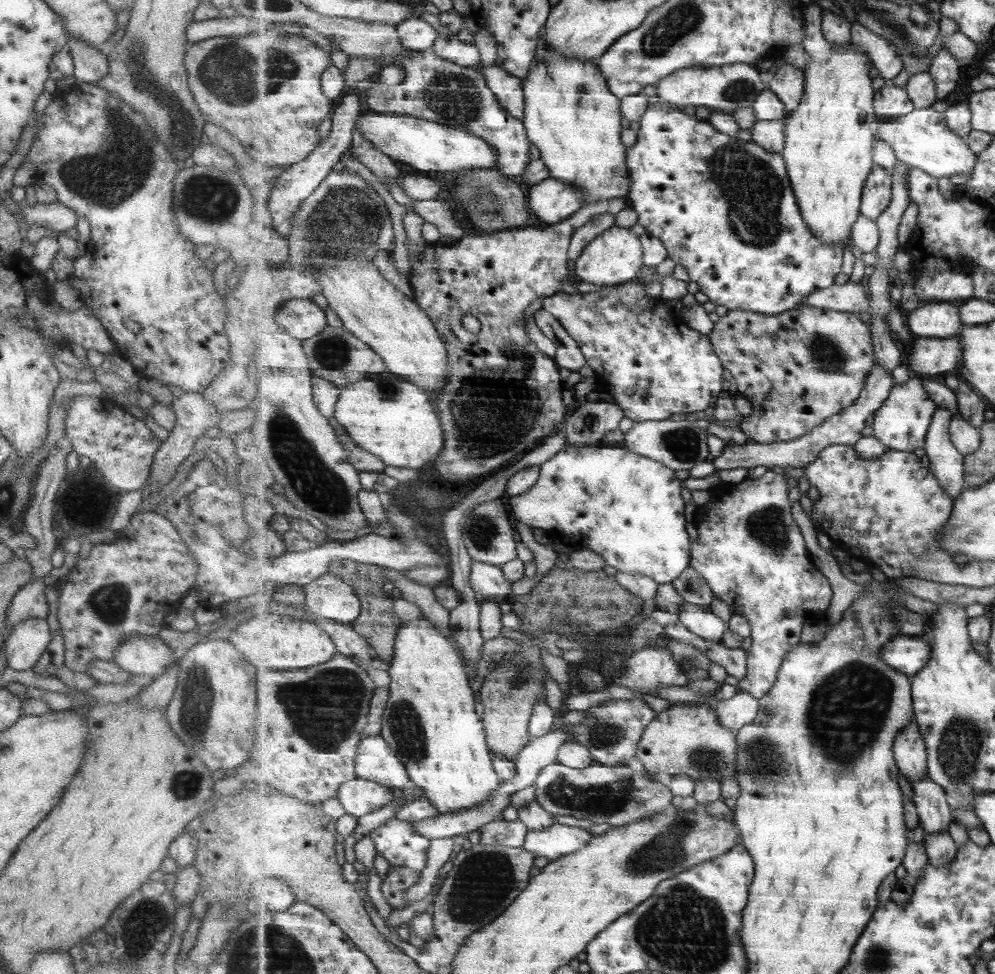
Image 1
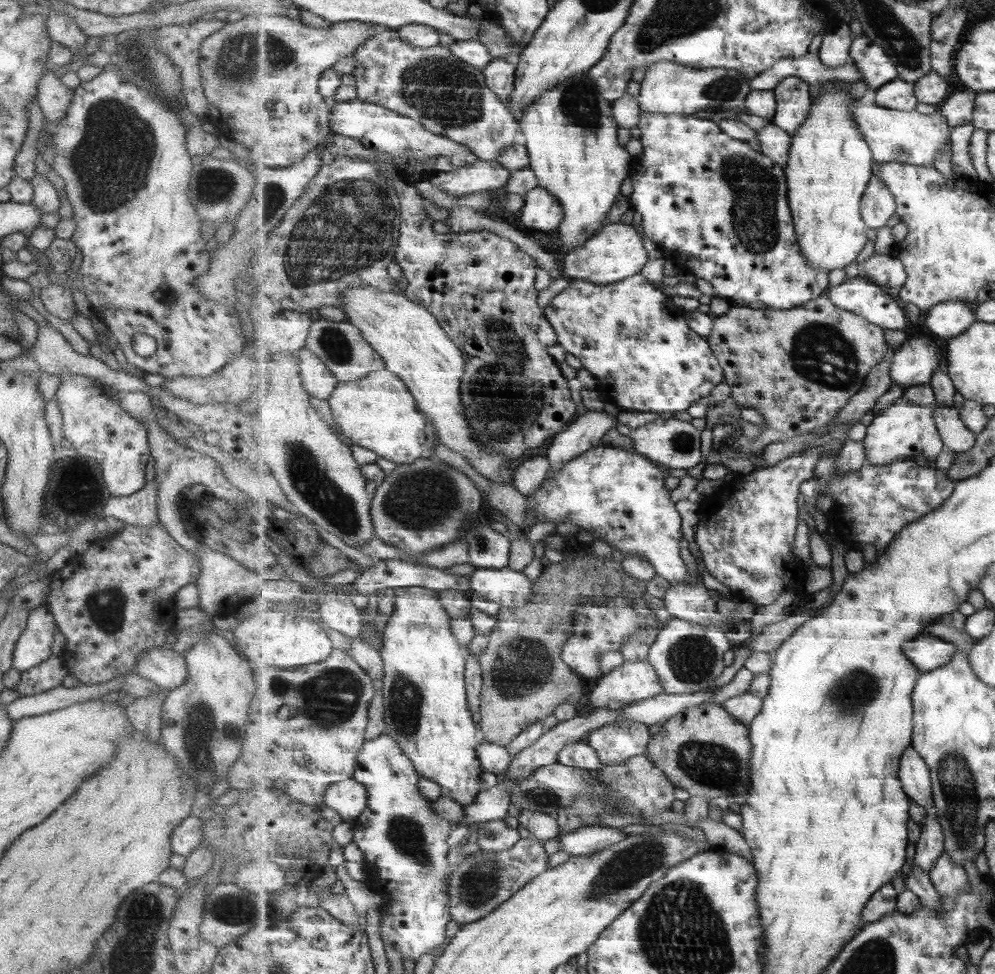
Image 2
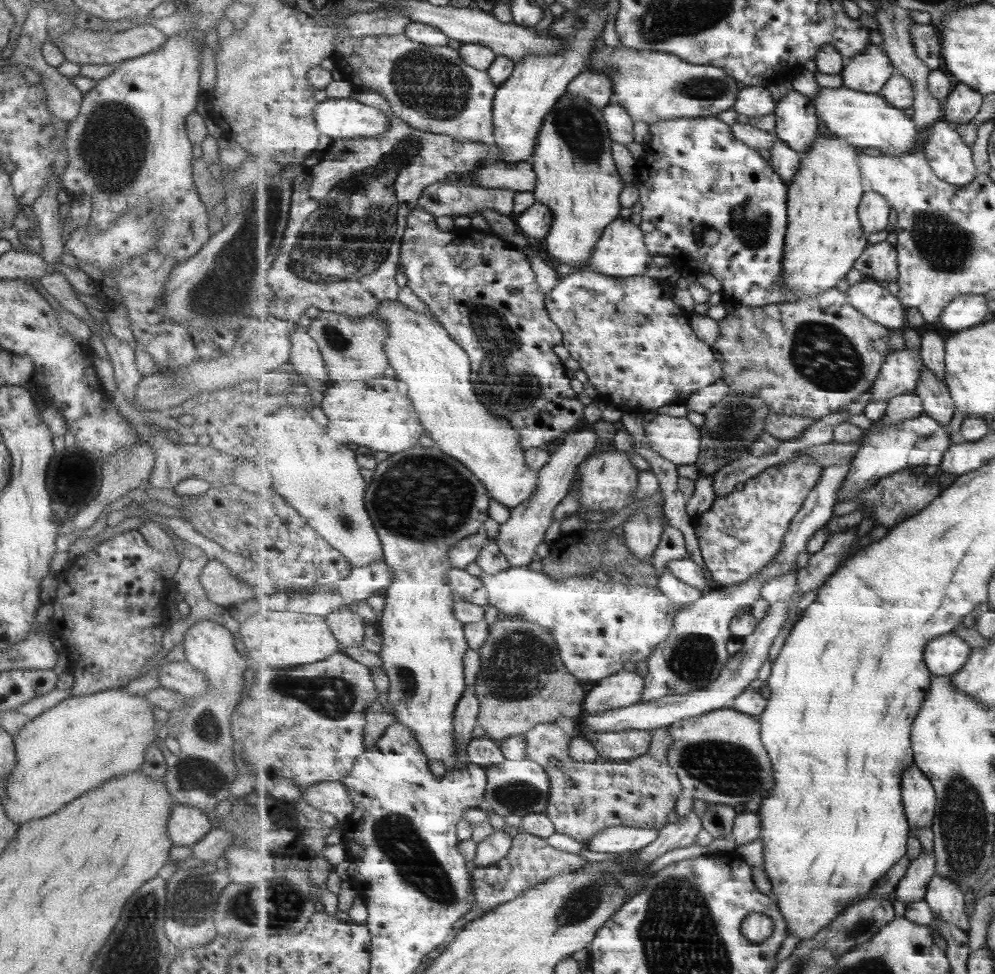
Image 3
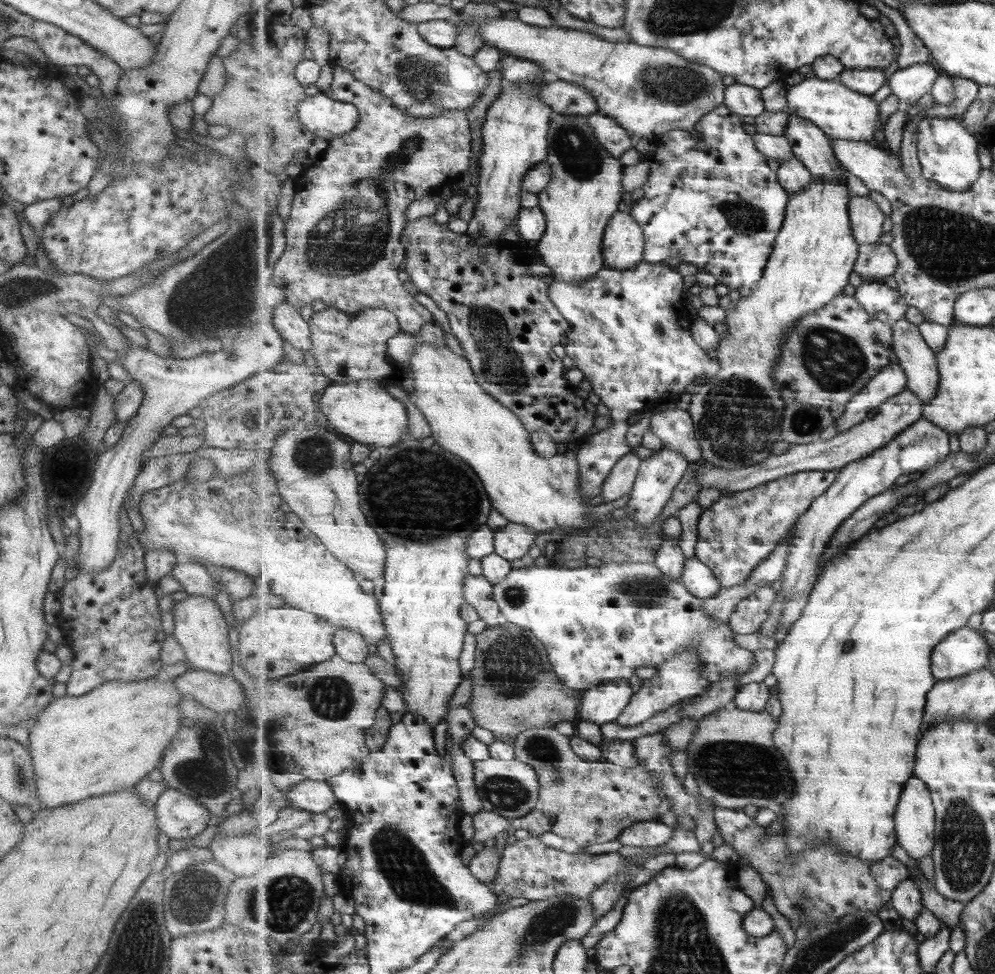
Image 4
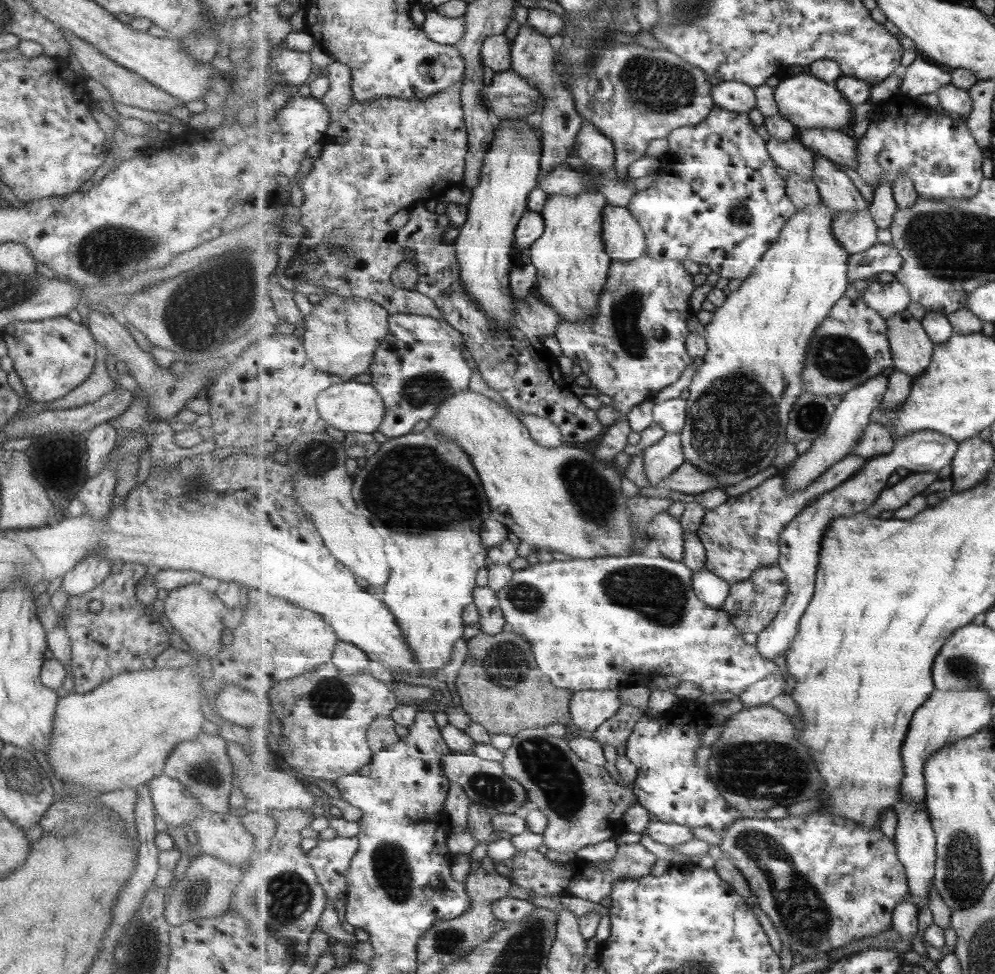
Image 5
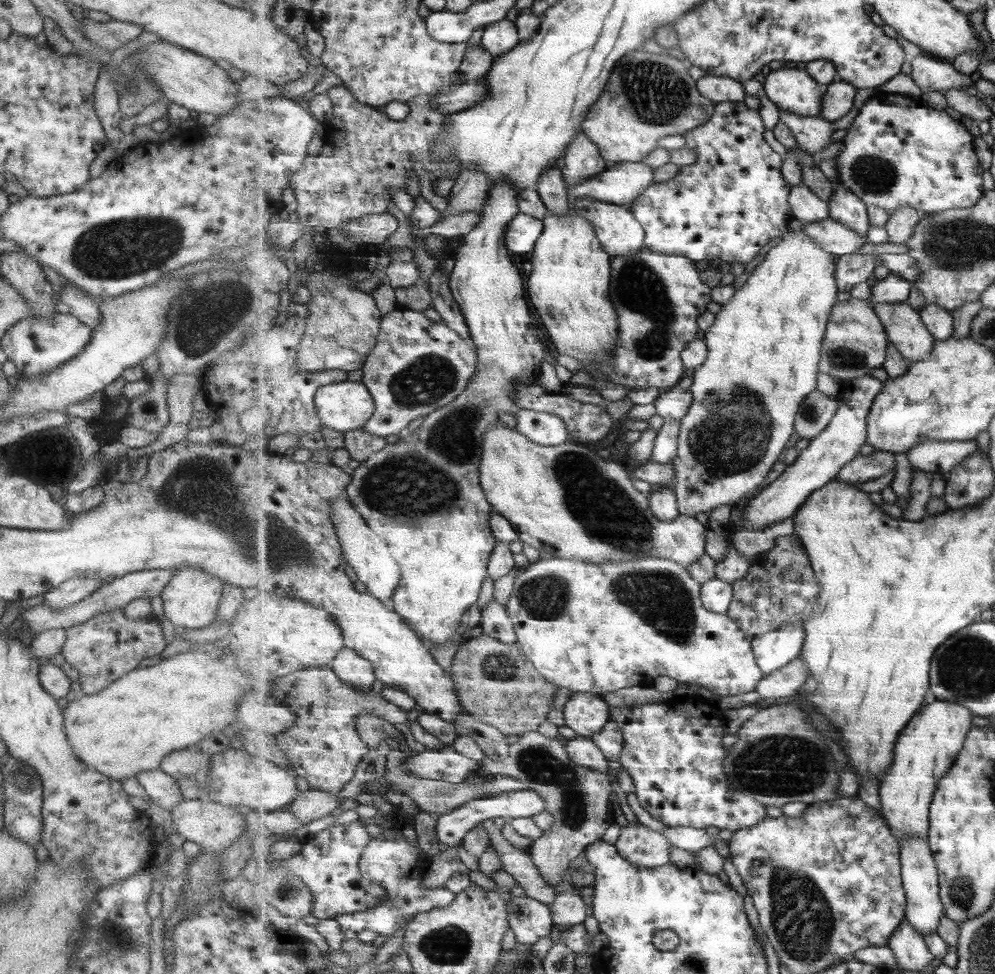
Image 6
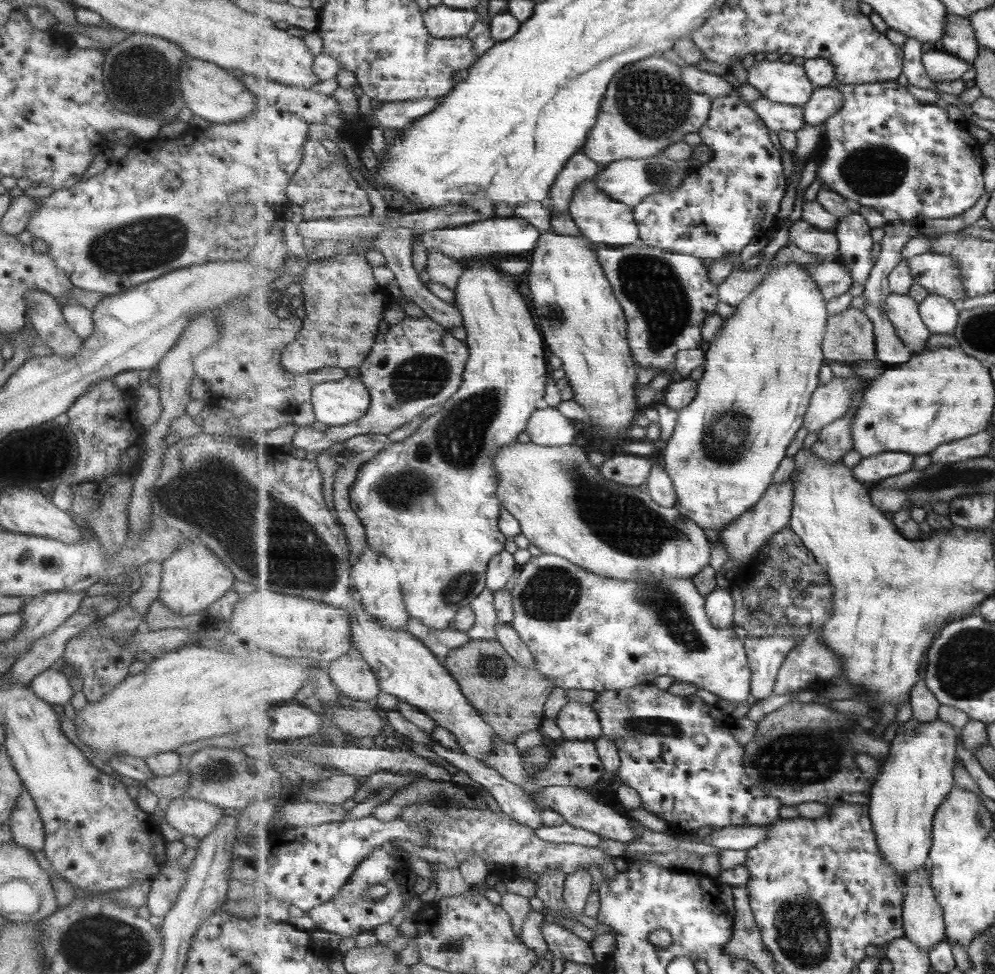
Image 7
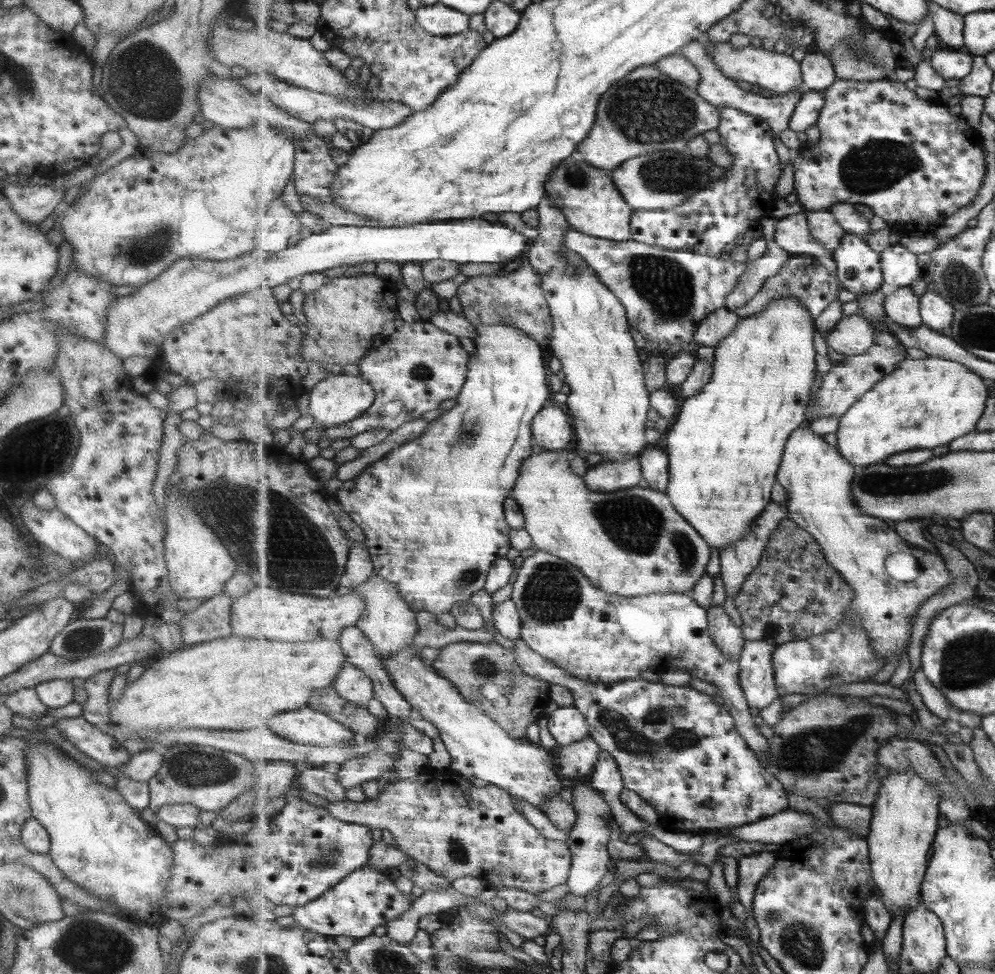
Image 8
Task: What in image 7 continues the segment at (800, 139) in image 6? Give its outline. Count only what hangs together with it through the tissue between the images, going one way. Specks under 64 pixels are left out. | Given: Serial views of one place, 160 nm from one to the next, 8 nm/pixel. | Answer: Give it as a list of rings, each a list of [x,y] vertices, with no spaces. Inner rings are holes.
[[[761,97],[758,100],[749,102],[749,107],[761,116],[769,131],[777,134],[782,131],[797,133],[801,128],[807,126],[804,108],[801,106],[772,102]]]

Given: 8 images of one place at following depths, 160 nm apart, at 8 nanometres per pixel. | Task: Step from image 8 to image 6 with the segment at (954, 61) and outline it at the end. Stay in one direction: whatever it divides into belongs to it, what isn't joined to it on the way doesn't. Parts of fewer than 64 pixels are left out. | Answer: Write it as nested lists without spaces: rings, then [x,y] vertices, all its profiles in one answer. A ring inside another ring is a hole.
[[[919,54],[911,64],[913,69],[910,76],[923,92],[960,89],[974,86],[976,82],[976,77],[957,70],[953,62],[931,54]]]

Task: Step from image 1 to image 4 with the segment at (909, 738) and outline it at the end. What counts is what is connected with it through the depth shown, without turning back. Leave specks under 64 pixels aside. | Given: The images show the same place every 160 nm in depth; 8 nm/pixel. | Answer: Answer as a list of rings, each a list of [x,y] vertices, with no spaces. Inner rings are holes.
[[[913,775],[905,785],[895,813],[897,843],[915,861],[931,857],[936,848],[936,808],[929,787]]]

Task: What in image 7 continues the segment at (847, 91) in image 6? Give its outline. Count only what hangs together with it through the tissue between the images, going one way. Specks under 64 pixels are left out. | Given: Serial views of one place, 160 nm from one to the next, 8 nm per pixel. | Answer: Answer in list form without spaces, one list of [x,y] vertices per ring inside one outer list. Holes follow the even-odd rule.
[[[834,86],[815,88],[811,100],[803,107],[805,122],[813,127],[824,125],[843,108],[843,100],[842,92]]]

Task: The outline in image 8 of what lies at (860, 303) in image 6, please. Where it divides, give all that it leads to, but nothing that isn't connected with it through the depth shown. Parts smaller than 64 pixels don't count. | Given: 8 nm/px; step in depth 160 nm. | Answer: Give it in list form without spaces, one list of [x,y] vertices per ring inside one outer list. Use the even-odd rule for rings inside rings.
[[[861,314],[843,317],[827,336],[827,346],[847,356],[865,354],[876,344],[876,328]]]

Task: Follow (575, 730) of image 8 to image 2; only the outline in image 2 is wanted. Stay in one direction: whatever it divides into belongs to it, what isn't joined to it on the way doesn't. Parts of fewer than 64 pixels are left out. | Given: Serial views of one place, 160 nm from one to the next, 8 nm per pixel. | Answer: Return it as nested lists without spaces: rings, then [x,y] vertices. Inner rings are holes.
[[[647,661],[624,663],[601,676],[590,694],[589,708],[605,708],[609,702],[638,703],[663,693],[653,664]]]

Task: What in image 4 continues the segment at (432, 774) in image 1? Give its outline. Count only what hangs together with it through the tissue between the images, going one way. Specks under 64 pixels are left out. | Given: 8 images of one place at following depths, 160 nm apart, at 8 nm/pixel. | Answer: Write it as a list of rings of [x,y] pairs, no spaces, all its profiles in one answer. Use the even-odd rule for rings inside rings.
[[[408,435],[403,440],[399,441],[397,444],[390,446],[387,449],[387,452],[381,456],[381,460],[376,460],[373,464],[368,465],[367,473],[363,481],[360,484],[360,493],[362,501],[360,502],[361,510],[368,516],[368,521],[375,527],[376,531],[381,535],[381,538],[384,539],[385,544],[388,548],[388,560],[386,565],[386,574],[385,574],[385,584],[384,584],[384,593],[382,594],[380,601],[381,612],[383,612],[383,616],[385,616],[385,626],[387,626],[388,632],[388,641],[390,642],[390,646],[392,647],[393,655],[395,656],[395,666],[398,668],[399,676],[401,677],[402,683],[404,684],[403,696],[407,701],[408,707],[410,708],[411,714],[417,714],[417,716],[423,716],[425,720],[427,720],[427,724],[431,726],[431,728],[437,728],[437,724],[441,722],[441,720],[445,720],[448,716],[449,708],[448,708],[448,700],[455,694],[454,690],[457,690],[457,687],[464,681],[461,666],[461,656],[463,654],[463,650],[465,648],[465,640],[467,634],[467,625],[468,623],[461,617],[461,608],[465,605],[467,601],[465,598],[465,579],[469,578],[471,571],[469,568],[469,563],[471,562],[470,554],[468,553],[468,540],[469,537],[472,536],[476,530],[479,530],[481,526],[487,524],[487,520],[489,520],[489,514],[491,514],[491,510],[494,509],[492,506],[492,499],[489,498],[488,491],[486,490],[484,482],[481,480],[481,477],[473,470],[473,467],[469,466],[468,462],[465,462],[462,458],[459,458],[456,454],[449,454],[447,450],[443,450],[439,443],[433,439],[432,437],[425,438],[425,440],[415,440],[415,438],[411,438],[411,435]]]

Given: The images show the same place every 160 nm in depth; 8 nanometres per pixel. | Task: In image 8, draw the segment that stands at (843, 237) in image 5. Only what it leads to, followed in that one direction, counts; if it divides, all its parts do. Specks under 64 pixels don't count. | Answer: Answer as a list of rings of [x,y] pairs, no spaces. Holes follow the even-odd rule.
[[[805,211],[781,217],[776,223],[774,239],[779,247],[791,255],[811,255],[817,257],[831,274],[838,274],[838,264],[834,254],[827,251],[813,237]]]

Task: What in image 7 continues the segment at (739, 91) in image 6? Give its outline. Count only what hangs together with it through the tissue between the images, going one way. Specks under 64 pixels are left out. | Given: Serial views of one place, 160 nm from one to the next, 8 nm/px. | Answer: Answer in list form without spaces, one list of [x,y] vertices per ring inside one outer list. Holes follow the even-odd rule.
[[[685,65],[681,69],[687,88],[697,91],[697,94],[707,95],[711,100],[723,98],[735,92],[734,86],[722,76],[699,70],[694,65]]]

